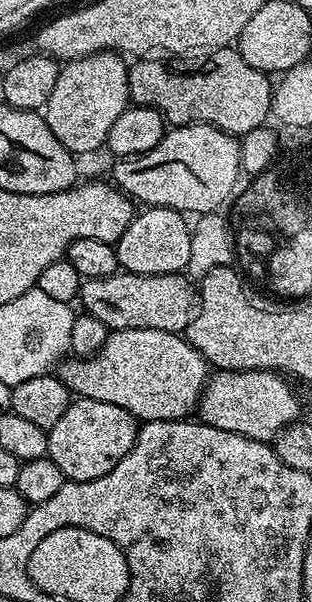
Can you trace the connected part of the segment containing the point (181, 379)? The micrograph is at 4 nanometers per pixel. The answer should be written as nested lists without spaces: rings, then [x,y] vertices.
[[[130,328],[111,331],[106,344],[91,358],[65,357],[58,377],[73,395],[102,400],[102,404],[118,404],[118,408],[145,423],[187,419],[191,415],[188,413],[200,405],[210,367],[187,337],[150,328]]]

